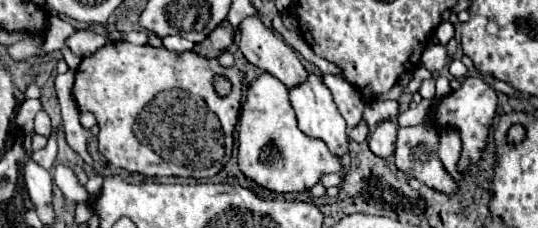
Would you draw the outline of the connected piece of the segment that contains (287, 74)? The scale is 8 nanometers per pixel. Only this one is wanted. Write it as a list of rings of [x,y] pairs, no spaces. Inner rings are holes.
[[[249,16],[239,24],[243,56],[257,68],[279,78],[287,88],[305,80],[305,66],[295,56],[293,48],[285,44],[277,32],[267,28],[257,16]]]

